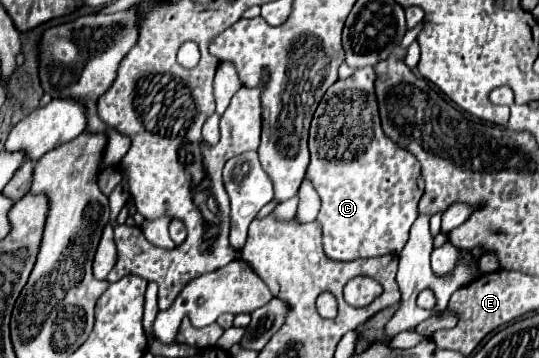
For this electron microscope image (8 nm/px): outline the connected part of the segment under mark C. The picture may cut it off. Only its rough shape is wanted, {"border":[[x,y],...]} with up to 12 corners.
{"border":[[374,67],[310,127],[324,253],[398,255],[420,163],[380,127]]}

